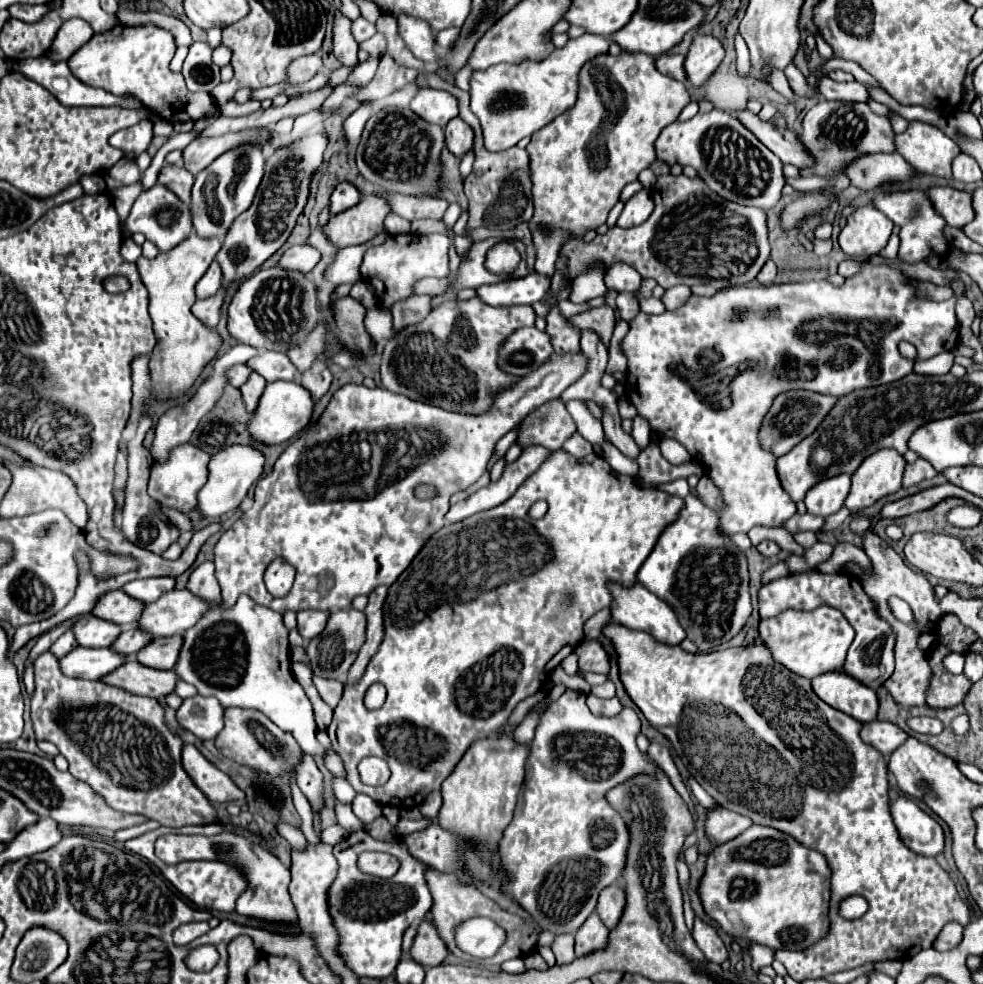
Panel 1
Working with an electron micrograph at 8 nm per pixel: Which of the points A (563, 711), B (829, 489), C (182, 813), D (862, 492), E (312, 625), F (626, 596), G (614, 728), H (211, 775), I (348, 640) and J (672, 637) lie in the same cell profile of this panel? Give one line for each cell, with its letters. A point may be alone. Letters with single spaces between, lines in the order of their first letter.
A G
B
C
D
E
F J
H
I

